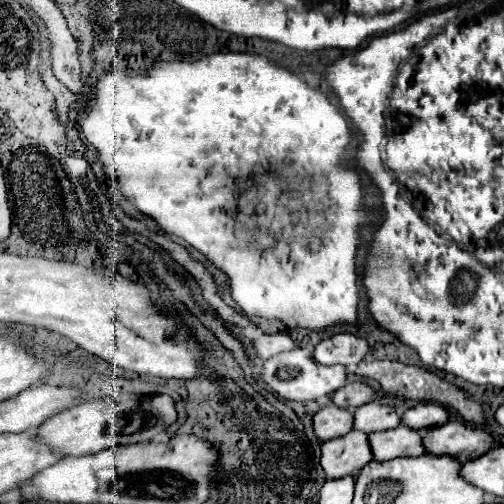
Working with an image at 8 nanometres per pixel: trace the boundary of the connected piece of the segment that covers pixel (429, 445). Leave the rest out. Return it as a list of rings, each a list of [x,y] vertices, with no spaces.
[[[450,419],[424,433],[424,447],[432,455],[452,455],[462,463],[476,459],[476,455],[484,455],[484,451],[490,451],[494,445],[496,441],[488,431],[468,425],[462,419]]]

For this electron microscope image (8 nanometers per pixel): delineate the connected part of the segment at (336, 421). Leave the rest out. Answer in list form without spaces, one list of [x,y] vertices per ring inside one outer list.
[[[328,405],[328,407],[322,407],[314,415],[314,431],[322,441],[346,435],[350,429],[352,429],[352,411],[350,409]]]

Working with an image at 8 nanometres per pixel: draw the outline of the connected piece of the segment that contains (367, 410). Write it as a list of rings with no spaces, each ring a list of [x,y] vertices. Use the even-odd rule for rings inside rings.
[[[368,403],[354,409],[354,427],[364,433],[386,431],[400,425],[400,415],[396,407],[382,405],[382,403]]]

